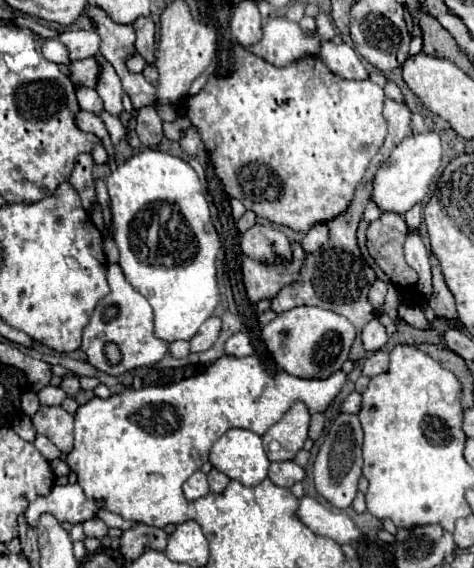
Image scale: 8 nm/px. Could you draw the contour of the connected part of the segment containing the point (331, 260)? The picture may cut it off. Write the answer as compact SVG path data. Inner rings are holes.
M374 168L364 176L364 180L360 182L360 186L356 188L354 200L348 206L348 210L328 222L328 226L330 226L330 244L326 244L316 254L308 254L306 264L304 264L304 268L300 272L300 278L292 286L282 288L280 294L276 294L276 298L272 300L272 310L276 314L282 314L286 310L292 310L292 308L296 308L300 304L320 306L320 308L334 310L338 314L344 314L356 326L356 334L358 334L356 340L354 340L354 344L352 344L352 350L350 350L350 358L352 360L364 358L366 350L362 346L360 332L376 316L376 310L372 308L372 304L366 298L368 288L376 280L376 274L362 260L360 250L358 250L358 244L356 244L356 228L358 228L358 222L362 220L364 206L368 204L368 200L372 196L372 180L374 180Z

